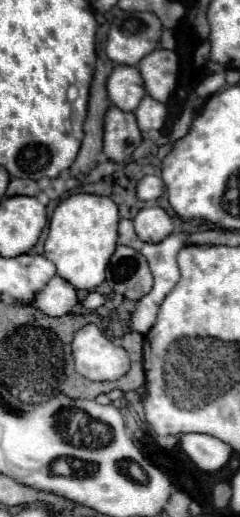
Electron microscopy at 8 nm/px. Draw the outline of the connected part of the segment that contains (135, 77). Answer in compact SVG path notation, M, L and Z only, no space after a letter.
M116 65L108 79L108 97L122 111L136 111L142 97L146 95L146 87L142 75L136 67Z

